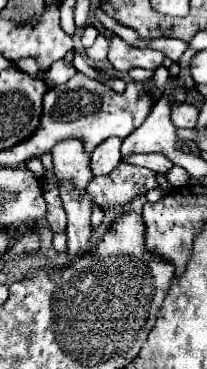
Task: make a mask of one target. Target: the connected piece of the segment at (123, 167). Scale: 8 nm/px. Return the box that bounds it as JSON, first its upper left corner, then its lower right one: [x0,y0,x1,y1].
[86,162,156,210]

